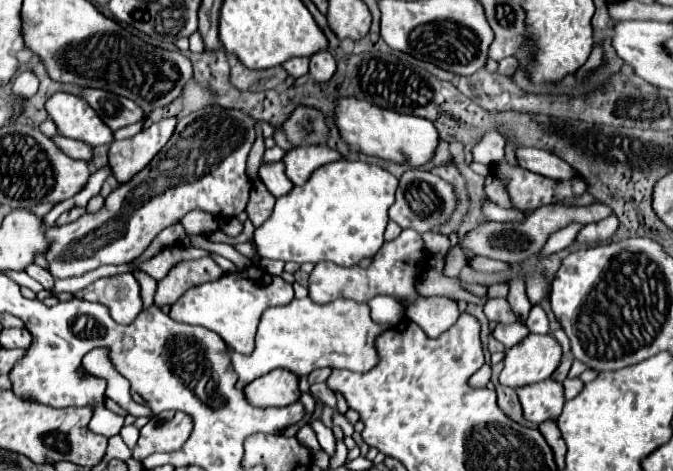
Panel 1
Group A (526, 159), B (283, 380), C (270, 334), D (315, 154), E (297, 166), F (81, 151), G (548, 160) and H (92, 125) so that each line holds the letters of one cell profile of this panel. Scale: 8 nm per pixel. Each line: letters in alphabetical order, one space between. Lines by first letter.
A G
B
C
D E
F
H

